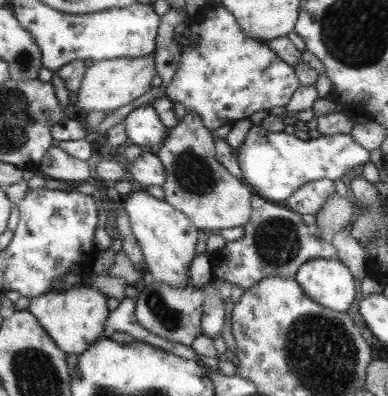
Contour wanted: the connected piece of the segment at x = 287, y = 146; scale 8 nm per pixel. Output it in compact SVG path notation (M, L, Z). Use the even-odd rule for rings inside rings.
M252 125L239 148L236 161L241 171L242 181L252 194L271 203L278 203L301 185L327 179L342 179L347 170L369 162L369 151L361 149L349 134L321 136L315 139L299 140L285 132L267 132L260 126Z

